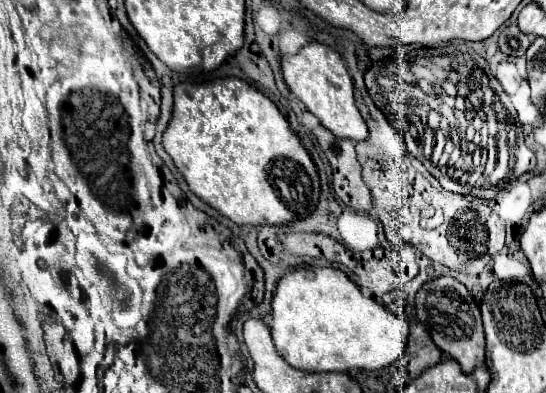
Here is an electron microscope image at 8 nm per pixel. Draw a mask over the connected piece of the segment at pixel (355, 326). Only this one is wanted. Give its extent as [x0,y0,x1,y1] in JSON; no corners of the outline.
[272,268,408,372]

